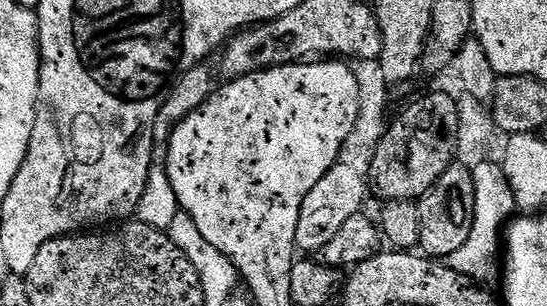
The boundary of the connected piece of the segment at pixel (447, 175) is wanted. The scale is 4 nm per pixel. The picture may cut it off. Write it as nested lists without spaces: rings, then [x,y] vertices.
[[[454,165],[448,167],[437,178],[433,188],[422,195],[419,200],[421,209],[421,245],[420,250],[426,256],[437,261],[448,260],[455,249],[461,248],[473,228],[470,205],[477,196],[477,181],[473,178],[472,170],[467,166]]]

